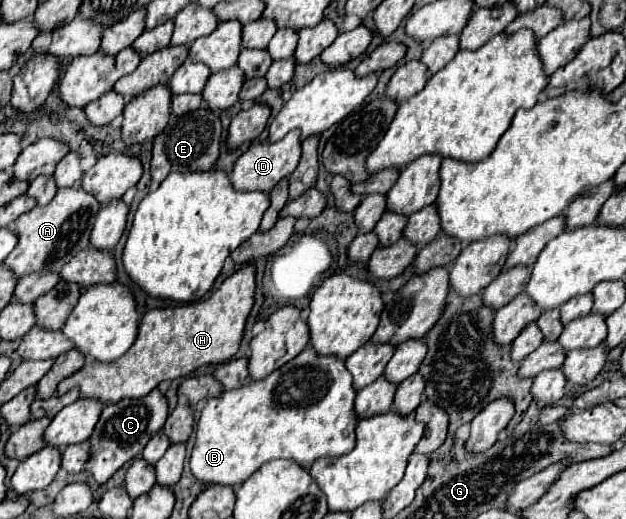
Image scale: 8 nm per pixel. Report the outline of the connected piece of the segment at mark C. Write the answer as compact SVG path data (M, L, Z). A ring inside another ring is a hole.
M153 389L149 395L141 399L125 399L125 401L107 405L89 439L91 459L87 463L87 473L93 475L97 483L105 483L129 459L137 457L147 445L147 441L151 439L151 435L155 435L165 425L165 419L169 415L167 407L169 407L167 397L159 389Z

